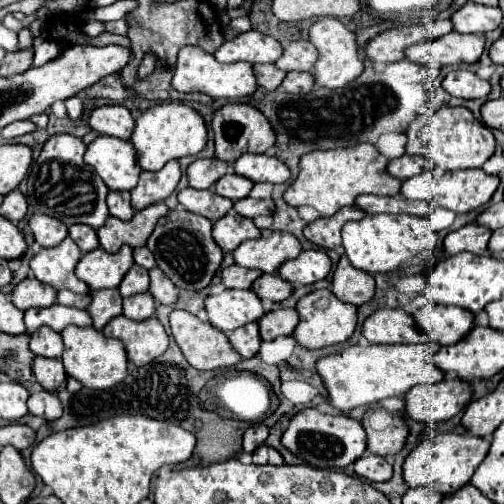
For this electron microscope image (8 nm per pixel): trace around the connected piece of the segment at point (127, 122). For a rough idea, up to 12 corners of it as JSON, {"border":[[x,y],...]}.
{"border":[[125,105],[93,109],[89,125],[101,135],[129,139],[135,119]]}

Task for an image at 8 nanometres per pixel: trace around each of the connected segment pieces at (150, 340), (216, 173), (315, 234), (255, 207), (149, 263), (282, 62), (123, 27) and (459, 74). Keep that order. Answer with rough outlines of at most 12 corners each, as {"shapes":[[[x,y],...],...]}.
{"shapes":[[[119,315],[107,337],[125,343],[129,361],[151,363],[169,347],[157,317],[131,321]],[[211,157],[187,167],[189,185],[209,189],[229,163]],[[343,207],[319,217],[303,233],[319,247],[341,247],[341,227],[363,219],[365,211]],[[245,197],[233,203],[243,217],[271,215],[271,199]],[[135,247],[133,259],[145,269],[155,267],[155,257],[147,247]],[[291,41],[275,61],[281,71],[313,71],[315,47]],[[129,19],[105,23],[105,31],[127,35]],[[465,69],[447,73],[443,89],[453,97],[479,99],[491,87]]]}

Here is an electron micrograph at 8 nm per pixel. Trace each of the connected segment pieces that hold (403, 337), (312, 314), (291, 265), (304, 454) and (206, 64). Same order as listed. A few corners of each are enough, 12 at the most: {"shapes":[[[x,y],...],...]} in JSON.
{"shapes":[[[379,309],[361,327],[369,343],[429,343],[413,317]],[[329,289],[297,303],[293,337],[307,349],[343,343],[357,307]],[[321,249],[301,251],[277,275],[309,285],[325,279],[331,259]],[[315,407],[295,413],[287,451],[341,469],[365,451],[365,429]],[[199,47],[179,51],[171,85],[213,99],[257,89],[253,67],[219,63]]]}

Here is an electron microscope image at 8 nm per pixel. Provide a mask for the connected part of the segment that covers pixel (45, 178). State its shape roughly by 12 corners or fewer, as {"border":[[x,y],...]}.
{"border":[[73,135],[45,141],[27,173],[35,213],[99,229],[109,189]]}

